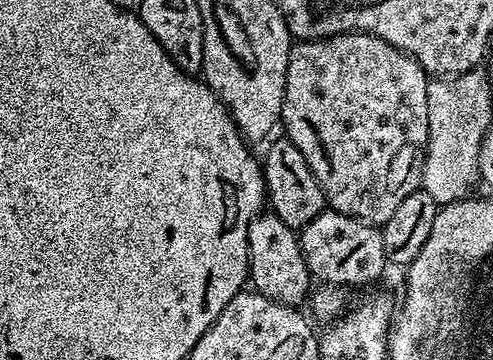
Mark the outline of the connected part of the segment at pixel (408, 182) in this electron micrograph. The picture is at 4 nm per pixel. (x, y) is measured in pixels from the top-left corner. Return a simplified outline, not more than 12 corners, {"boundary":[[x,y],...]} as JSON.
{"boundary":[[370,33],[290,48],[280,124],[328,208],[422,188],[430,78]]}

